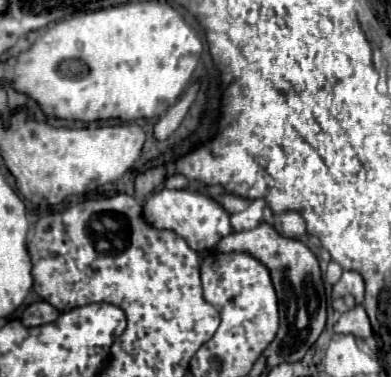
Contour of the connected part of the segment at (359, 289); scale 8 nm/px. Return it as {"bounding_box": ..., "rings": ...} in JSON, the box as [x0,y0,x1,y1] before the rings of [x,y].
{"bounding_box":[333,271,365,311],"rings":[[[343,271],[343,277],[339,283],[333,285],[333,309],[335,311],[347,311],[347,305],[343,301],[345,295],[353,295],[355,303],[363,303],[365,295],[365,281],[357,271]]]}

